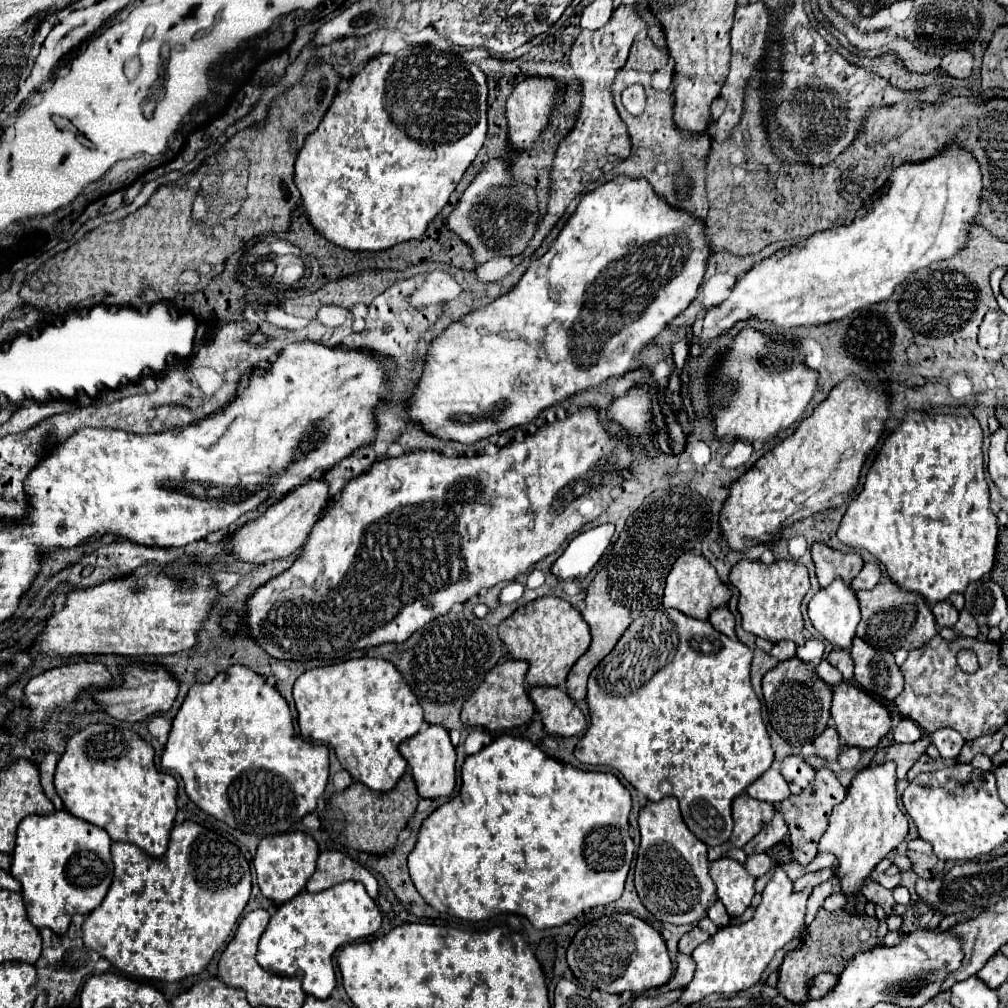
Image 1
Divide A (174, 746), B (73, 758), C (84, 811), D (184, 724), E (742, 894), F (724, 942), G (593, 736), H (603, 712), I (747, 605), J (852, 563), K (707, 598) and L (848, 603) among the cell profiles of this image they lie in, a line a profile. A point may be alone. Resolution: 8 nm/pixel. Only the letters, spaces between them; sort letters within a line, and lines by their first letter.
A D
B C
E
F
G H
I
J
K
L

